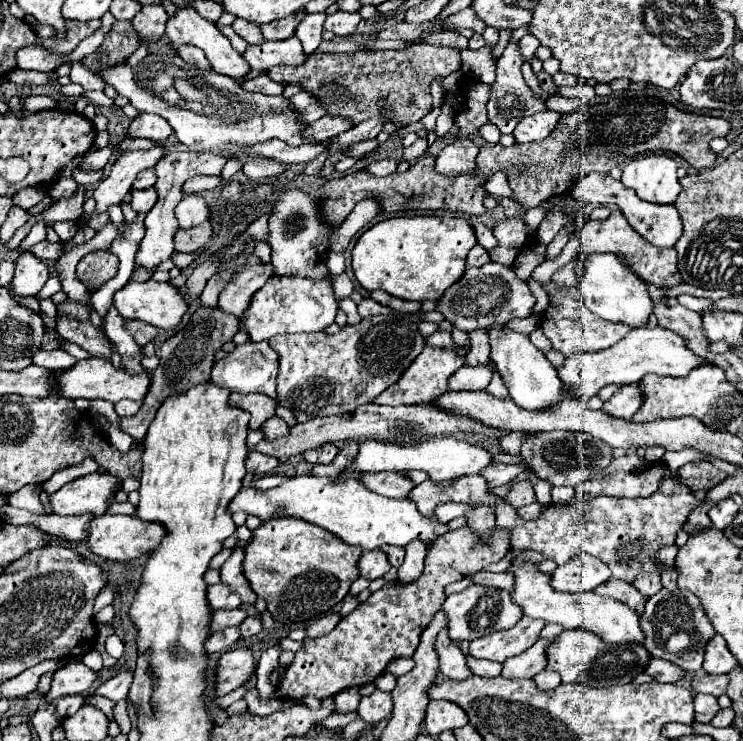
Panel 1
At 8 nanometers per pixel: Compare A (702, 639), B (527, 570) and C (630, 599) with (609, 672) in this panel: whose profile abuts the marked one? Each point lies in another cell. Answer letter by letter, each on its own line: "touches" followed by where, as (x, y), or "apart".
A: touches (647, 650)
B: touches (602, 639)
C: apart

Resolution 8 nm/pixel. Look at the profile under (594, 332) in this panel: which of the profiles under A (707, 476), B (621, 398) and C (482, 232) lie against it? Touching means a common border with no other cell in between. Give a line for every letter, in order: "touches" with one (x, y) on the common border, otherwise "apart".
A: apart
B: apart
C: apart

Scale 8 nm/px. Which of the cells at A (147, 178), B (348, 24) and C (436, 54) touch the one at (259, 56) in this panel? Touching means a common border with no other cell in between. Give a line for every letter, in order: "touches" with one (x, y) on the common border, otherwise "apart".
A: apart
B: apart
C: touches (288, 65)

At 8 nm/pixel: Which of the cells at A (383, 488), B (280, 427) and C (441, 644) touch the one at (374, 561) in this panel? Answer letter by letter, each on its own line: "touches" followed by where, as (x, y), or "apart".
A: apart
B: apart
C: apart

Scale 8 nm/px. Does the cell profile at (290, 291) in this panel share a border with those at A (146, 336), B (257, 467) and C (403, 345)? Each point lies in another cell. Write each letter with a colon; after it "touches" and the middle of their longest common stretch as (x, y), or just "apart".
A: apart
B: apart
C: touches (295, 333)

